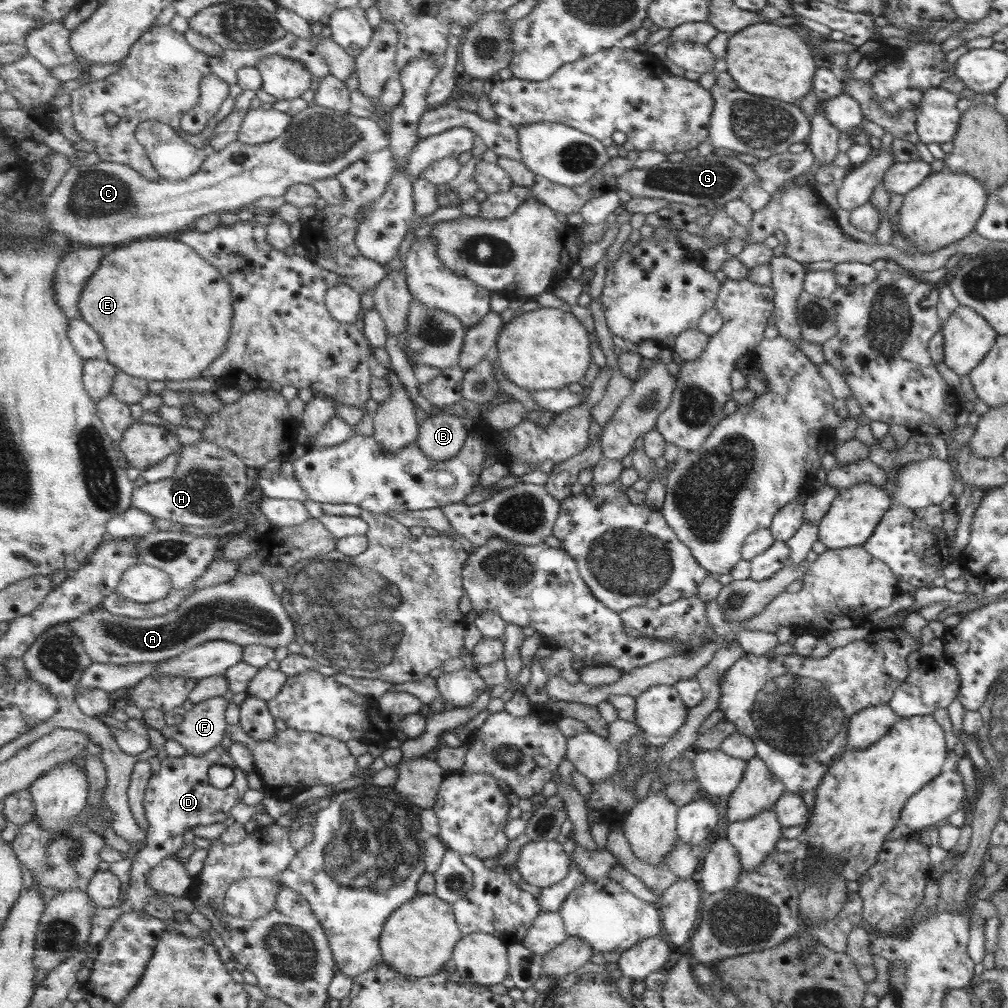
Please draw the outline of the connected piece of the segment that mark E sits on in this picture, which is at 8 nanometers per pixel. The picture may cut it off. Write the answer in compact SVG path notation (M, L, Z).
M141 240L141 242L133 242L131 246L119 248L115 252L109 252L101 262L101 268L93 274L88 280L87 286L84 288L80 296L80 314L92 325L97 328L97 332L101 332L101 340L105 340L107 346L108 361L114 364L121 371L136 376L137 378L151 380L191 380L204 375L204 372L224 354L228 346L229 335L232 334L232 324L236 315L235 303L232 296L232 284L225 280L225 277L217 270L209 261L199 256L193 248L189 248L184 242L177 240Z

